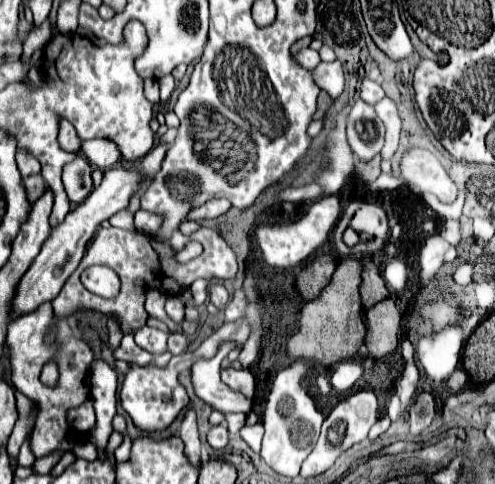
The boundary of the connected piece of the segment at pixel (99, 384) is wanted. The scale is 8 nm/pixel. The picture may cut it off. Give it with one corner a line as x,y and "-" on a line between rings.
95,360
91,370
91,396
97,412
97,426
91,442
97,446
97,460
105,460
105,446
111,436
111,420
117,414
117,372
103,360

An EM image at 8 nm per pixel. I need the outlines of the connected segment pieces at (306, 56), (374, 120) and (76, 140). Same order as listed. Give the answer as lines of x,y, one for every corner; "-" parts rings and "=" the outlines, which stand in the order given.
303,48
303,50
299,50
297,54
293,54
293,58
295,58
295,62
301,66
301,68
315,68
319,62
321,62
321,58
319,58
319,52
315,52
315,50
311,50
311,48
=
357,100
347,116
347,142
359,160
371,160
383,148
385,126
373,106
=
61,120
59,144
61,144
61,148
67,150
67,152
81,152
81,138
77,136
75,128
73,128
67,120

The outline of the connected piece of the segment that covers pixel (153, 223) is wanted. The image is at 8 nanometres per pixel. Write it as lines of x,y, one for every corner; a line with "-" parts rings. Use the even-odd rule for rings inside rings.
139,210
135,214
135,228
147,236
155,236
157,228
161,226
161,216
157,214
151,214
151,212
145,212
145,210

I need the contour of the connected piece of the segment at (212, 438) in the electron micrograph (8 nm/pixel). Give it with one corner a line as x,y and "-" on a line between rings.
213,426
207,434
207,442
211,448
221,450
227,446
227,428
225,426

